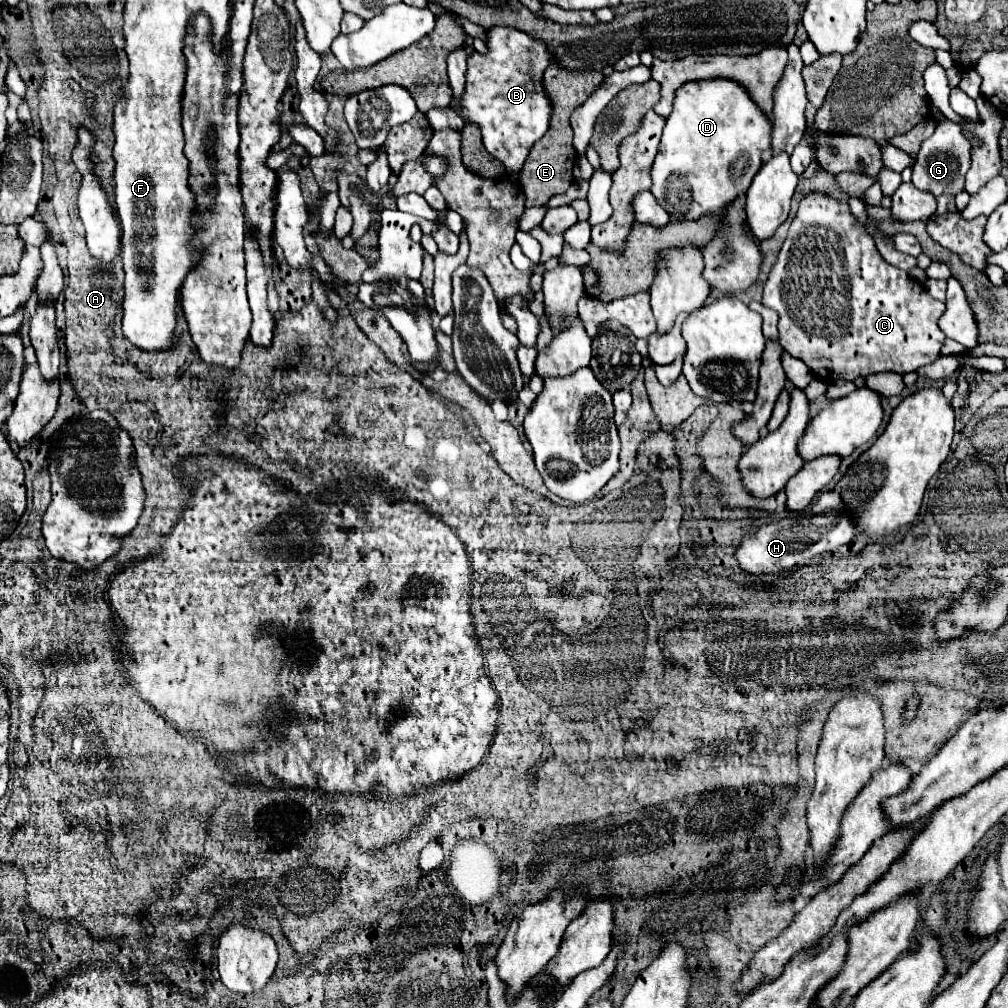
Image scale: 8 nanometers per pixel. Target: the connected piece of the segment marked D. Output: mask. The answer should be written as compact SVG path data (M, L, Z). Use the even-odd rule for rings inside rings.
M732 78L692 80L676 90L672 112L666 118L660 150L652 164L652 194L670 218L700 218L716 214L726 204L746 194L752 178L762 166L762 152L770 148L770 116L758 108L744 86Z

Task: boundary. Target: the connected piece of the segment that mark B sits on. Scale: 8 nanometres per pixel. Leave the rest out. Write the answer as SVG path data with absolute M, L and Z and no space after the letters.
M509 26L490 28L486 38L488 54L468 58L464 94L450 102L450 108L482 132L484 148L498 158L506 170L520 172L532 146L546 134L552 116L552 102L544 90L544 70L550 64L548 46Z

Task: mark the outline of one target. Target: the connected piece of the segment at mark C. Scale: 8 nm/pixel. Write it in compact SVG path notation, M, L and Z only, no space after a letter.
M820 192L802 198L778 260L764 284L762 304L780 316L778 332L782 348L800 358L822 382L856 380L858 376L876 372L914 372L934 362L946 340L938 328L946 306L930 298L920 280L888 264L878 254L872 236L858 224L848 202Z

